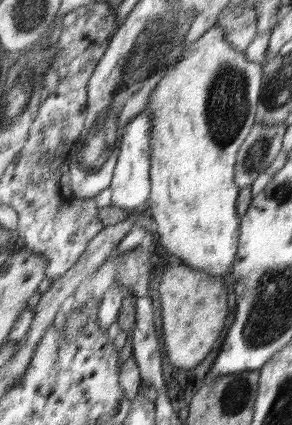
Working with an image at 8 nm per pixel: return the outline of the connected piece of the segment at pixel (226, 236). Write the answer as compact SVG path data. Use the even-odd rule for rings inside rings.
M214 24L205 34L194 42L191 46L188 46L184 50L178 63L171 68L167 73L162 74L162 79L157 83L157 86L153 89L145 114L151 116L151 169L150 176L150 198L147 201L145 208L148 211L148 215L153 220L154 226L154 243L155 248L163 248L171 259L186 264L196 270L202 270L210 276L221 276L229 270L229 266L235 261L237 248L239 247L238 241L240 237L240 216L237 214L236 204L240 189L235 186L234 182L234 166L237 159L237 154L245 139L249 135L251 128L254 126L255 114L257 112L257 106L259 102L259 95L262 89L262 65L258 62L249 61L246 59L245 52L239 52L233 50L232 46L226 40L224 36L223 27L221 25Z

